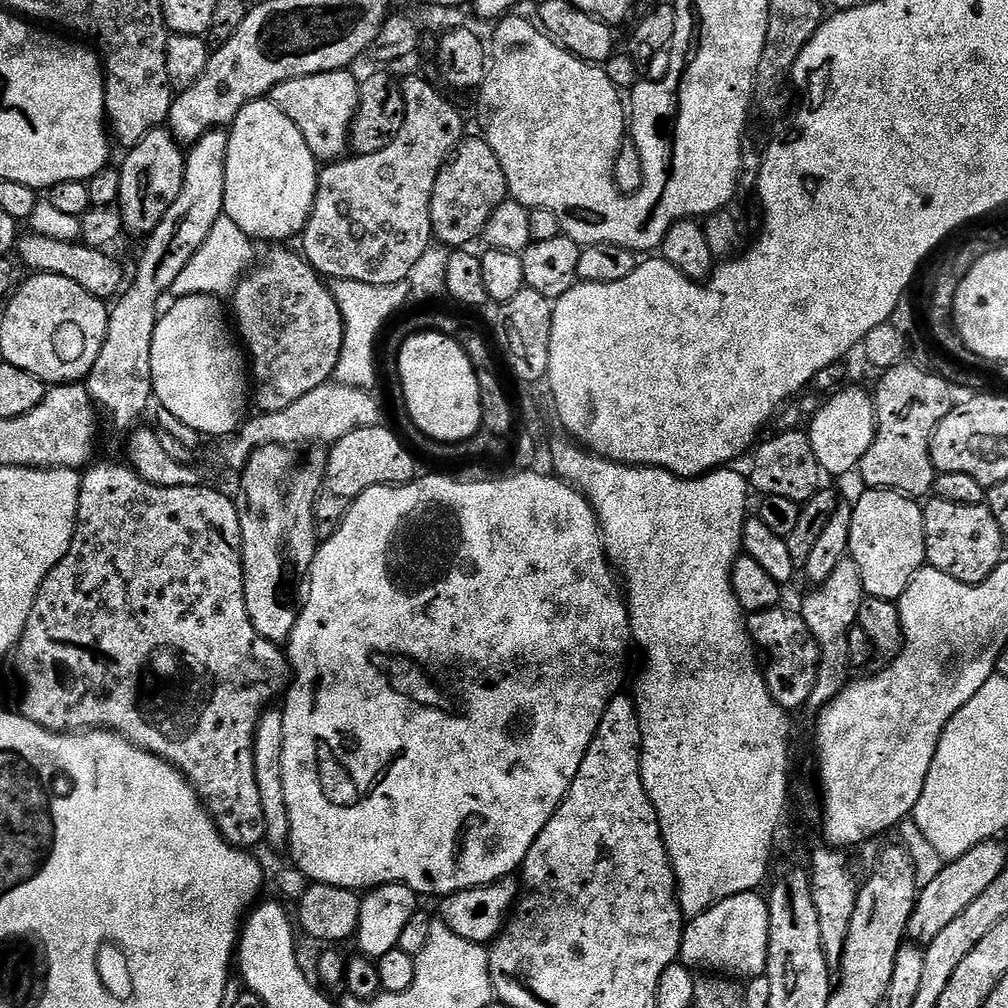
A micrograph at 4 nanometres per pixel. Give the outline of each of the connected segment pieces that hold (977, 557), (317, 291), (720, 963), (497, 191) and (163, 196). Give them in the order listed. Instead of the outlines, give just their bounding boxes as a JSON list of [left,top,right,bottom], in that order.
[[924,498,1006,584],[230,246,344,413],[679,891,770,981],[430,135,509,250],[118,127,185,238]]

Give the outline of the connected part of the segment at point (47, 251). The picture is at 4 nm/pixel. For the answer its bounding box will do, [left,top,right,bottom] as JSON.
[14,231,126,302]

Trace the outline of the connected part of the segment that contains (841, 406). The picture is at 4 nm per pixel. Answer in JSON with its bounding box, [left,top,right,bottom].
[807,388,876,476]

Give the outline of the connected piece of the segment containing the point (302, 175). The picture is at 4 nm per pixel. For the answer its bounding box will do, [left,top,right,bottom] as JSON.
[224,98,318,242]

